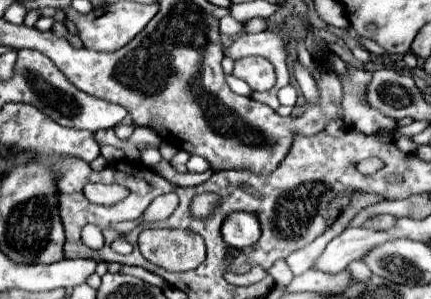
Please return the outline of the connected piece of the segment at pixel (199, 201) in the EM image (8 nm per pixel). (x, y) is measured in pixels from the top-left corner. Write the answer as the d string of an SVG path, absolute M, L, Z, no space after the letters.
M198 195L198 197L194 197L194 203L192 203L192 211L200 217L204 217L212 207L214 207L214 203L216 203L218 199L216 197L212 197L212 195Z

